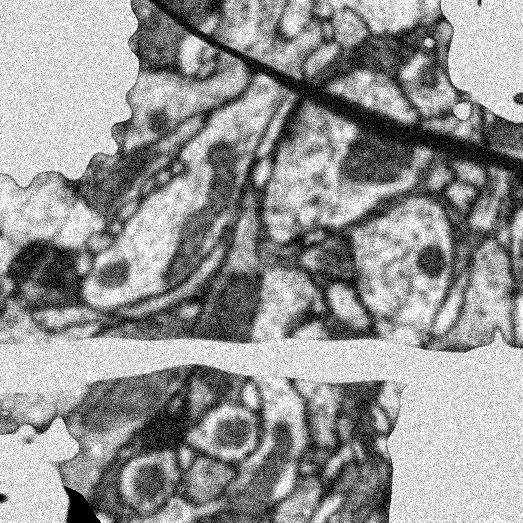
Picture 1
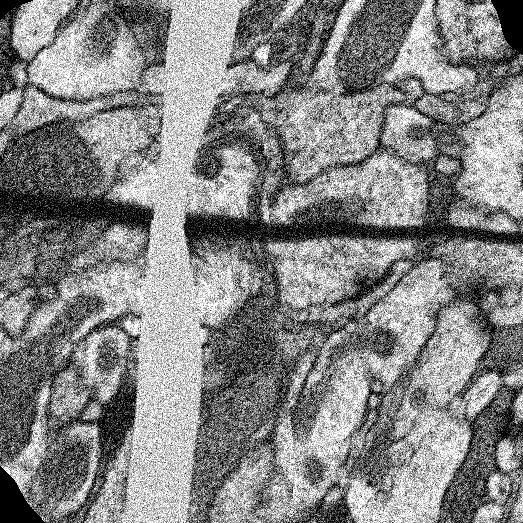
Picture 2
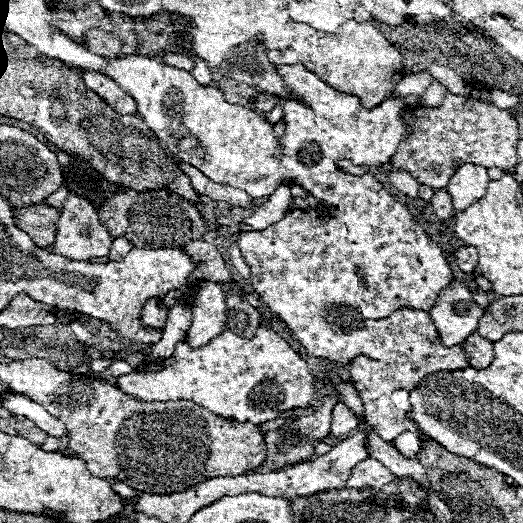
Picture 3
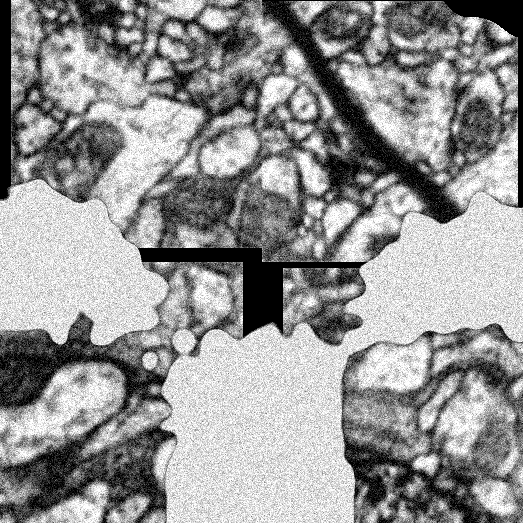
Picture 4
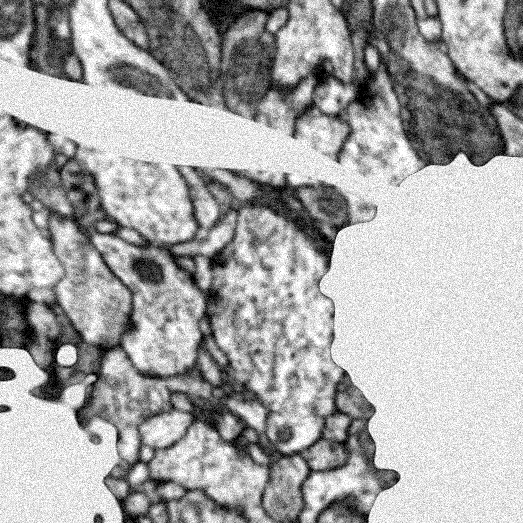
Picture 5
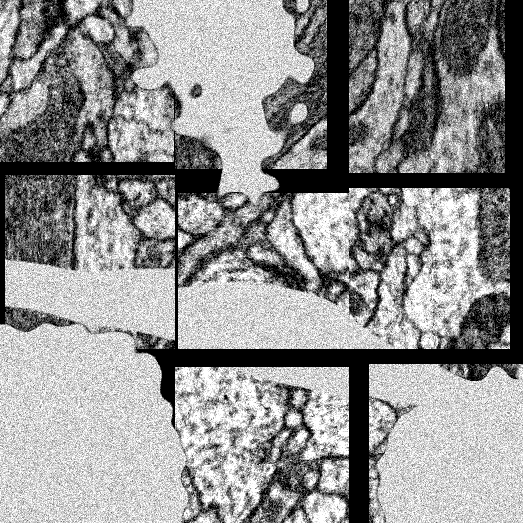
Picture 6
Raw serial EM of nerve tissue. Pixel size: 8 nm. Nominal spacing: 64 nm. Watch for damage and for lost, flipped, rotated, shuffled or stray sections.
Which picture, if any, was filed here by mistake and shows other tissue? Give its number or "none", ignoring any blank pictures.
4

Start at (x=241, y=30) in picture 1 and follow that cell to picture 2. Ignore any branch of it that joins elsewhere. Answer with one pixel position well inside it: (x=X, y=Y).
(x=487, y=255)

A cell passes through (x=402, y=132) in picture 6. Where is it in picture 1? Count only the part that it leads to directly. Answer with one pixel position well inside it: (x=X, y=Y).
(x=83, y=262)

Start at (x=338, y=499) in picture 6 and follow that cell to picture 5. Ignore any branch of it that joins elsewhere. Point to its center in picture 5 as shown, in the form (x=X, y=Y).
(x=164, y=430)

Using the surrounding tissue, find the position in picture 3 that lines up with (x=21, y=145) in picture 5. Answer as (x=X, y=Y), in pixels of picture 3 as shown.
(x=207, y=33)

